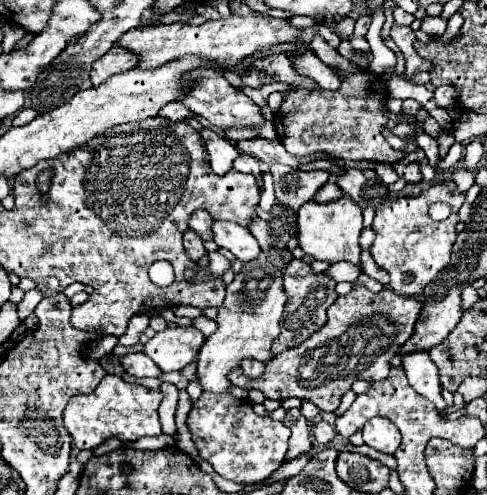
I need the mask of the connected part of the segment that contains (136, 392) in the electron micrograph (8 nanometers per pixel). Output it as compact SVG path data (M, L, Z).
M105 375L91 395L73 397L63 413L65 429L73 437L77 449L95 449L109 437L121 441L137 441L147 435L161 435L161 423L157 407L163 401L163 393L147 389L143 385L125 383L119 375Z

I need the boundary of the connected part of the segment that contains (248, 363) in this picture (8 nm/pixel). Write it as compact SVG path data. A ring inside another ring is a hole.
M243 359L241 369L243 369L243 373L245 373L247 377L259 377L259 375L263 375L263 371L265 371L265 363L255 361L255 359Z

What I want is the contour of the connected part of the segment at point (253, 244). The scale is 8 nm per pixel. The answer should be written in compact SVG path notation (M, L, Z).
M213 221L213 241L231 251L239 261L247 263L259 255L259 243L257 239L249 233L247 227L233 223L233 221Z

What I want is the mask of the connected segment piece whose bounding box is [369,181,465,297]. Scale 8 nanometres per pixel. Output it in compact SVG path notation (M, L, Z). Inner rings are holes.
M443 181L443 183L437 183L437 185L421 191L417 197L399 197L377 211L375 221L373 221L373 229L375 229L377 237L369 251L371 251L377 267L381 267L389 273L389 277L391 277L389 287L393 291L397 291L399 295L405 295L405 297L415 297L425 289L425 285L441 269L447 267L449 257L451 257L451 247L457 239L457 233L455 233L455 225L459 221L457 211L463 205L463 201L465 201L465 193L461 193L453 181ZM439 201L445 201L453 207L449 219L443 223L435 223L427 215L429 205L439 203ZM405 273L413 273L415 281L405 283L403 281Z

